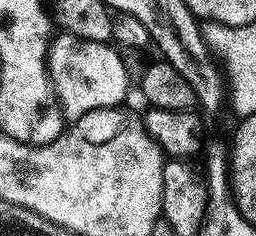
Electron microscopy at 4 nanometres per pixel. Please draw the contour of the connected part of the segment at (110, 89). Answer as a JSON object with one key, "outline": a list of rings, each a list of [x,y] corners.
{"outline":[[[65,32],[51,41],[50,52],[46,55],[46,69],[50,72],[50,82],[54,85],[58,103],[62,105],[62,113],[69,121],[70,118],[74,121],[71,123],[81,123],[82,118],[89,114],[113,111],[113,106],[125,100],[130,90],[130,78],[117,52],[113,45],[88,42]]]}

